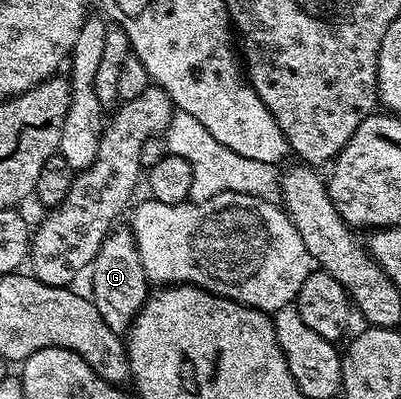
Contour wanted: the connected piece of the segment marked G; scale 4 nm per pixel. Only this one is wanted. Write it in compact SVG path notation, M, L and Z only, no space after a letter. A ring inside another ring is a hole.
M116 226L107 233L91 263L90 276L89 298L97 306L97 314L105 318L109 330L126 333L149 295L149 281L141 266L141 254L137 250L137 242L130 227Z

